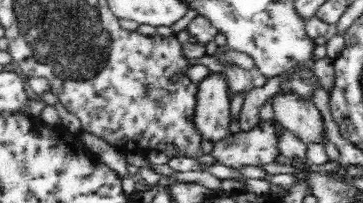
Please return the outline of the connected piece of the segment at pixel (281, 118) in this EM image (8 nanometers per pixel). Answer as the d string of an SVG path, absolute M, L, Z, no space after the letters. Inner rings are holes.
M280 91L271 98L275 121L285 132L292 132L303 143L323 144L324 121L311 100L293 93Z

